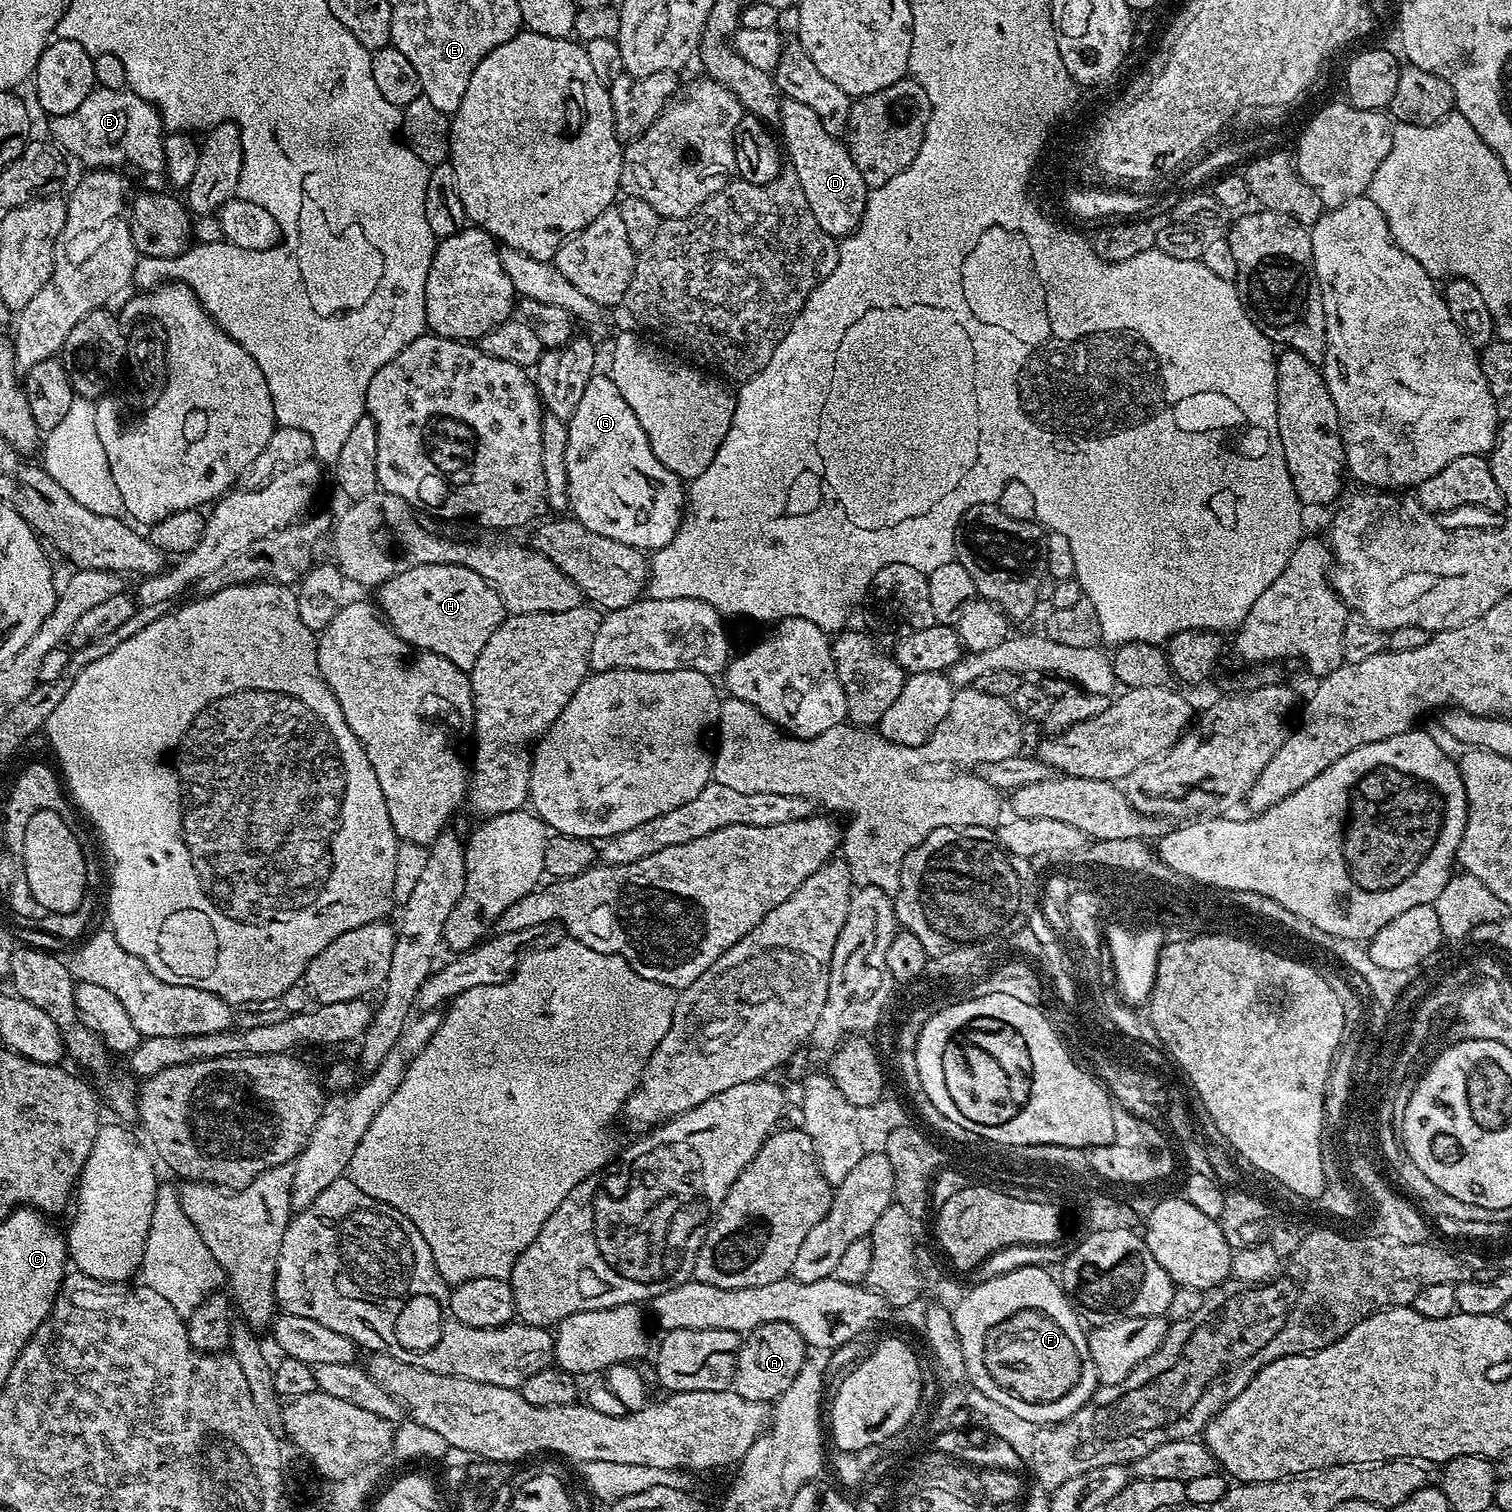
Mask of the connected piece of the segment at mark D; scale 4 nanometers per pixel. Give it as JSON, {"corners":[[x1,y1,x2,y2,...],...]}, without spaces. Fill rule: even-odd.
{"corners":[[788,97,781,99,778,132,787,159,788,156,790,158,791,171,798,174,802,192,818,221,818,226,837,238,855,232,865,212,865,202,870,189,854,160,850,158,847,145,823,129,818,114,811,110,810,106]]}

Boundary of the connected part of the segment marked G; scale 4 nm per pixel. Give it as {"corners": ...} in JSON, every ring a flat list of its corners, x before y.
{"corners":[[593,374,578,406,571,409,566,438,568,508,586,530,641,550,666,546,686,507,686,488,650,450,634,410,618,394,611,375]]}

